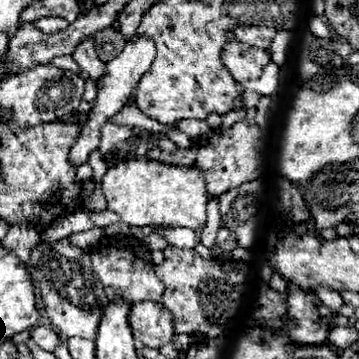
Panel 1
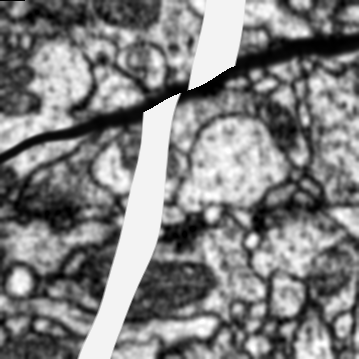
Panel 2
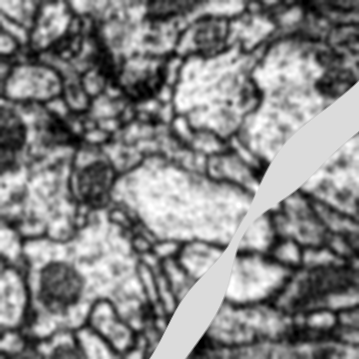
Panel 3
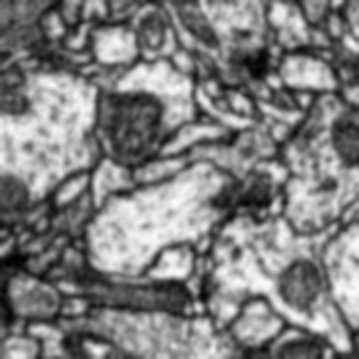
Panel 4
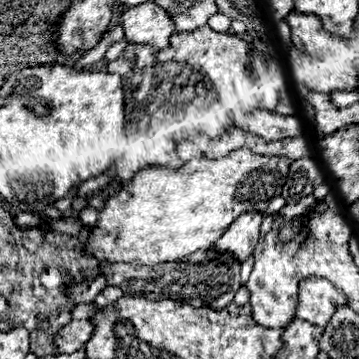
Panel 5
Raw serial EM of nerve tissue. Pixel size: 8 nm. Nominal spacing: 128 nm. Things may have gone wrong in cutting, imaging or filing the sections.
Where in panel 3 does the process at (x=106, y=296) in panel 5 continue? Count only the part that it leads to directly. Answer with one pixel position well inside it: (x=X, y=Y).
(x=326, y=320)

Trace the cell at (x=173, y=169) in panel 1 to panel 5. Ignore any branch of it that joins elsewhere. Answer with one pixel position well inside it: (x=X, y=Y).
(x=171, y=213)

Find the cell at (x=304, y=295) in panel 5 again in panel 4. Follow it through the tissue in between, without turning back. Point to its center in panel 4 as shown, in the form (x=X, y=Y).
(x=257, y=324)

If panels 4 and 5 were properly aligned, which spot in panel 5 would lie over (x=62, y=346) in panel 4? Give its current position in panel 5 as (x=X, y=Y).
(x=101, y=332)

